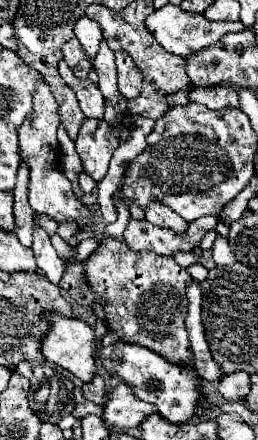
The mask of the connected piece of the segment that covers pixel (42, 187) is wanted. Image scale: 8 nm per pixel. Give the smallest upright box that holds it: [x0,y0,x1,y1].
[19,81,93,227]

